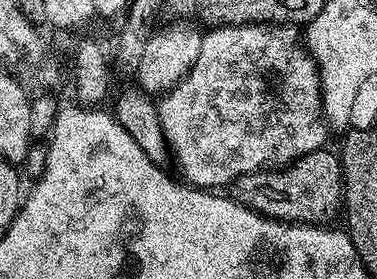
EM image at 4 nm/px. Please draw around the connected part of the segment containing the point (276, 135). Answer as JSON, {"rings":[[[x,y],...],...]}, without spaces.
{"rings":[[[244,23],[243,25],[215,27],[206,30],[201,36],[199,61],[195,61],[195,65],[191,65],[188,73],[156,100],[156,105],[157,116],[169,146],[169,154],[175,163],[177,159],[177,167],[182,173],[180,176],[184,182],[202,189],[225,189],[247,173],[287,167],[307,153],[322,150],[326,146],[325,138],[331,135],[331,128],[325,122],[321,109],[321,74],[317,71],[317,63],[309,56],[309,49],[303,42],[302,32],[296,26],[283,23]]]}

